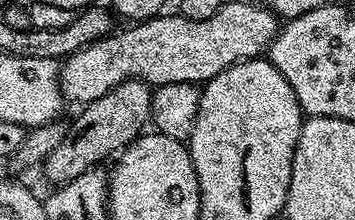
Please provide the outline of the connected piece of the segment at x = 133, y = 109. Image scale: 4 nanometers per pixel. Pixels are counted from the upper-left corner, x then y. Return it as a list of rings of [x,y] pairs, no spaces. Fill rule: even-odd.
[[[126,81],[101,95],[101,99],[93,99],[82,106],[75,122],[72,120],[68,124],[65,139],[61,139],[54,151],[49,151],[41,166],[41,172],[52,181],[52,186],[68,185],[77,175],[85,175],[85,171],[102,166],[106,157],[114,158],[140,136],[151,120],[152,92],[152,86],[143,81]]]

